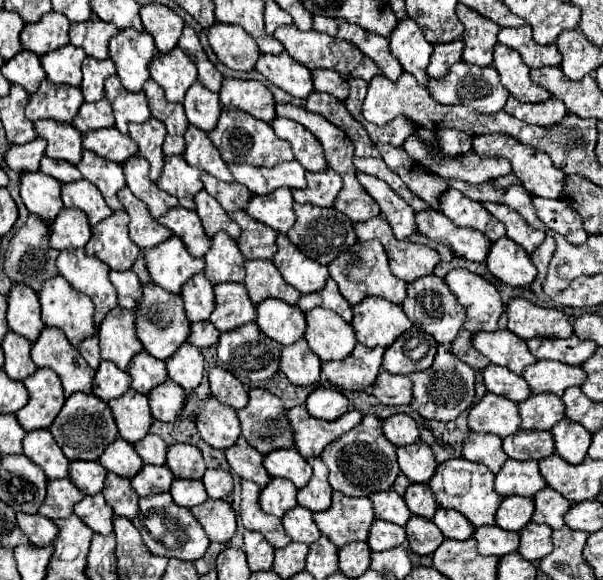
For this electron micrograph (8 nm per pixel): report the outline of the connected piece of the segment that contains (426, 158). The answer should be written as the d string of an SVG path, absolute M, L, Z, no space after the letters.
M416 134L410 135L403 144L404 150L424 168L442 178L456 178L470 184L482 184L486 180L496 180L510 174L510 162L502 158L484 158L476 152L466 152L462 156L444 158L440 154L430 154Z

